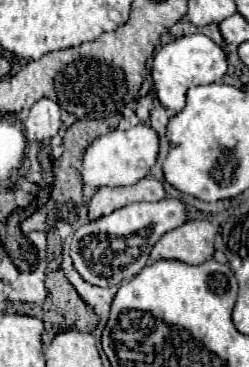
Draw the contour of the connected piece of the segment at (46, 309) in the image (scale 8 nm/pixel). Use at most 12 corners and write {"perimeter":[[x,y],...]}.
{"perimeter":[[47,233],[49,291],[41,305],[43,343],[59,331],[91,333],[99,317],[87,307],[61,265],[61,239]]}

